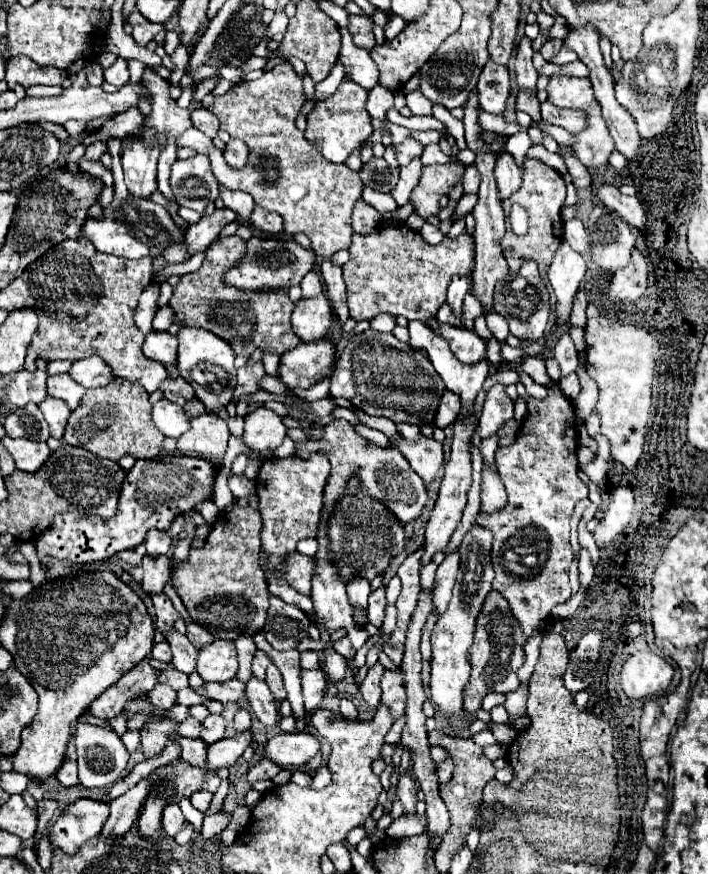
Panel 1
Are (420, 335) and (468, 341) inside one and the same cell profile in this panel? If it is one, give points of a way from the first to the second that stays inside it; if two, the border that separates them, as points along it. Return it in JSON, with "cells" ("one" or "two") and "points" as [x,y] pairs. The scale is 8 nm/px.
{"cells":"two","points":[[425,322],[427,326],[431,327],[431,330],[434,330],[434,333],[442,336],[449,343],[451,352],[463,364],[475,365],[487,359]]}

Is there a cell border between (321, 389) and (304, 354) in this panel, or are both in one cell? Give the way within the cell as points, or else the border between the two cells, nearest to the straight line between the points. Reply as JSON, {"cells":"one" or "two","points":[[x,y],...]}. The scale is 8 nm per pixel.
{"cells":"two","points":[[285,385],[309,389],[331,375]]}

